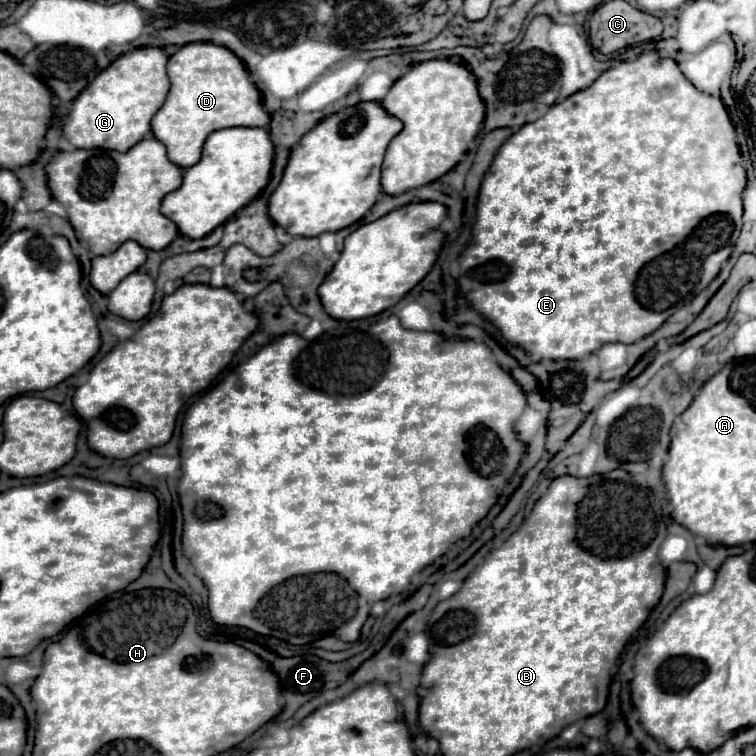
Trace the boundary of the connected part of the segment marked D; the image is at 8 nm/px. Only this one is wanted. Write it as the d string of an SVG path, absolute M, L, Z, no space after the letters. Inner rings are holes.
M212 42L182 46L170 56L168 78L172 86L164 106L152 118L152 132L166 146L168 158L180 168L190 168L200 160L206 138L216 130L230 126L264 128L270 124L270 114L264 110L246 66L224 46Z

